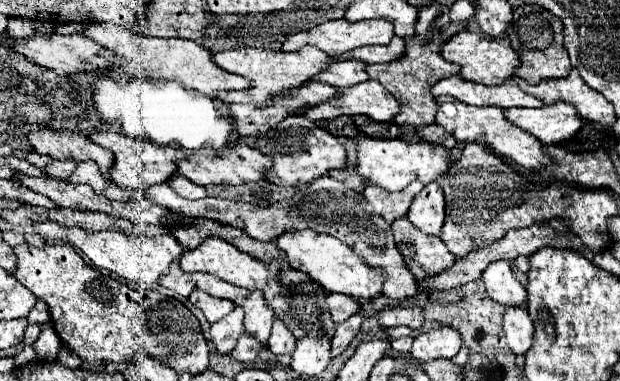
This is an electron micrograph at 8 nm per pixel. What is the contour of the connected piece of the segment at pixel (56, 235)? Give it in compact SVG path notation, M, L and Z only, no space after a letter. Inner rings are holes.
M34 222L32 228L36 234L40 234L46 240L74 244L74 248L78 248L82 254L86 254L94 266L110 270L110 272L118 274L120 278L126 278L128 282L134 282L138 286L148 286L148 288L156 286L158 276L166 274L170 262L182 254L182 246L178 244L178 240L172 234L142 236L142 238L126 236L126 234L114 232L114 230L100 230L96 234L86 234L78 226L66 228L66 226L60 226L58 222Z

